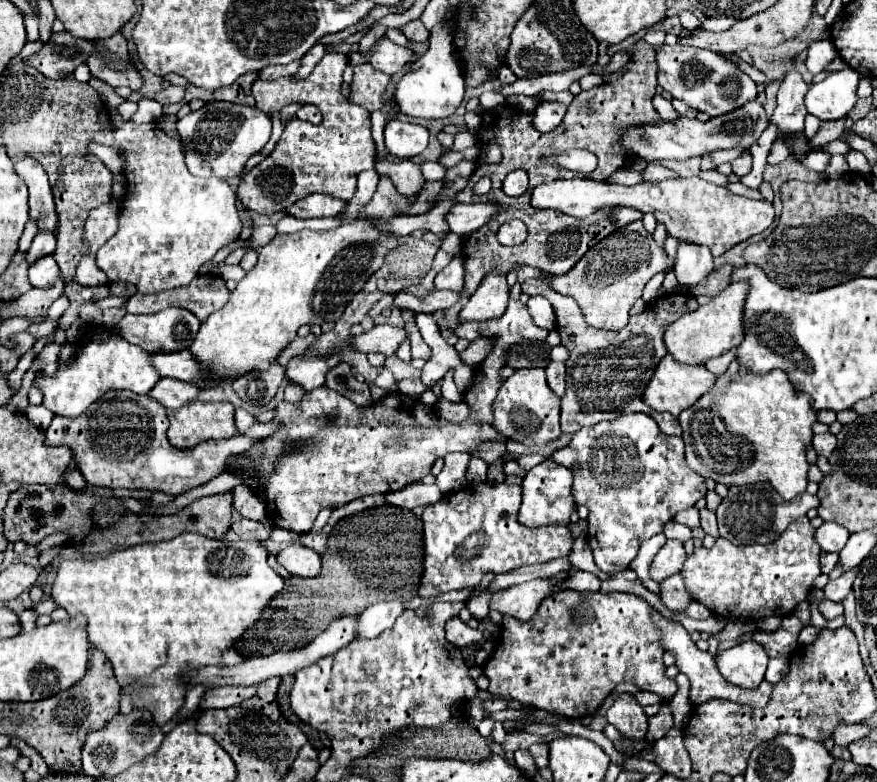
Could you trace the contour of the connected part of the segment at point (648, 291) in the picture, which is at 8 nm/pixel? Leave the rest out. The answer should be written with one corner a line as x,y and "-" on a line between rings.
669,269
665,270
664,273
658,273
658,275
654,275
654,277
648,281
648,285
646,285
646,289
644,289
644,295
642,295
642,299
644,299
646,303
650,303
650,301
656,297
656,293
658,293
658,289
660,289
660,285
662,285
668,271

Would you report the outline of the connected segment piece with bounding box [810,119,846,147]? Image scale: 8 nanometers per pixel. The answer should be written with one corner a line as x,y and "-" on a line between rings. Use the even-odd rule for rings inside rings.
846,119
820,123
820,129
818,129
816,135
810,139
810,147
824,147
824,145
828,145
830,141
838,139
838,137
842,135
842,131
844,131
844,121
846,121

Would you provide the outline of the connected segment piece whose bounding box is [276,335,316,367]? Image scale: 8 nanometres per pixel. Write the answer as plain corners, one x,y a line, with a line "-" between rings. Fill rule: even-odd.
308,335
307,337
296,336
287,348
280,353
276,360
277,363
286,367
292,357
303,354
306,349
312,346
314,341
316,341
316,335

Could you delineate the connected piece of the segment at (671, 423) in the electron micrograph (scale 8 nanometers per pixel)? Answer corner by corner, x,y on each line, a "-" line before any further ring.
654,413
654,417
658,417
658,423
662,425
662,431
666,435
682,435
682,429
680,429
680,423
676,417
672,417
670,413

